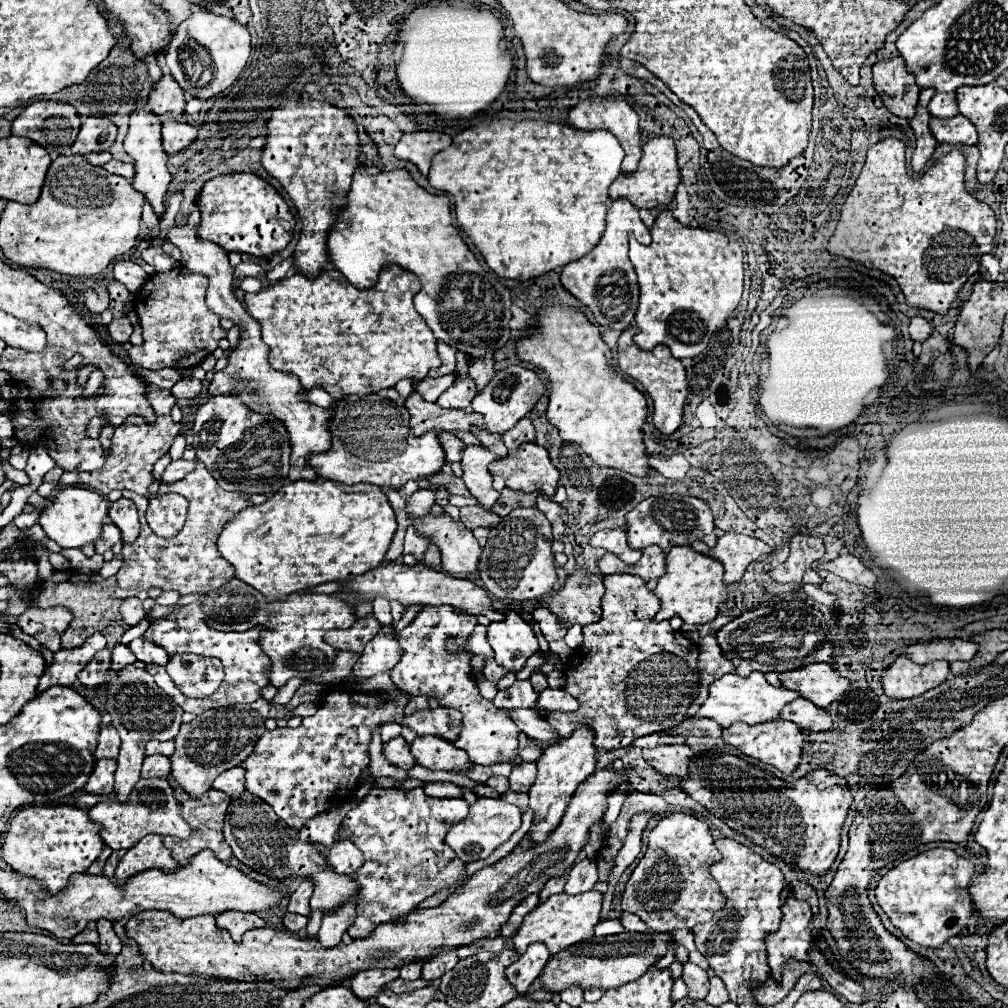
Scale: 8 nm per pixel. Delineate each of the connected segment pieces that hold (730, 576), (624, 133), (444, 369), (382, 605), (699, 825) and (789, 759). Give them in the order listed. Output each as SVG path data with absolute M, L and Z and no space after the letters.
M738 532L722 534L714 548L708 548L702 542L694 542L692 548L700 554L718 558L724 564L724 570L726 570L724 582L726 584L740 580L750 562L772 552L772 548L766 542L752 538L752 536L746 536L746 534L738 534Z
M606 96L606 98L598 98L598 100L596 98L582 100L582 104L570 108L568 122L570 122L570 126L580 128L580 130L594 130L594 128L606 128L606 130L610 130L618 138L620 146L626 152L624 162L622 162L622 172L636 170L638 160L640 160L640 152L642 152L642 146L640 146L640 128L638 128L638 114L634 112L634 108L626 100L614 98L614 96Z
M438 342L438 354L440 354L440 360L442 360L442 366L440 368L434 368L428 372L430 378L438 378L438 376L446 376L446 374L452 374L454 368L456 368L456 358L454 358L454 350L444 344L444 342Z
M376 598L372 602L374 606L374 618L380 622L380 624L392 624L392 616L390 616L390 602L386 598Z
M690 814L664 816L650 832L648 850L642 856L642 860L638 862L638 866L634 868L634 872L626 884L626 890L622 896L622 910L640 916L648 924L648 928L652 928L656 932L672 932L678 928L692 930L696 924L708 922L718 908L724 908L724 898L718 892L718 882L708 872L708 866L714 860L718 860L716 846L714 846L714 838L712 838L706 822L702 822Z
M782 718L778 720L772 720L772 722L762 722L762 724L754 724L754 726L748 726L748 724L732 724L730 728L722 730L722 738L736 746L742 754L746 756L752 756L760 762L766 762L770 766L776 766L780 772L784 774L790 774L798 762L800 762L800 754L802 754L802 742L804 742L804 736L800 732L800 728L794 724L794 722L786 722Z

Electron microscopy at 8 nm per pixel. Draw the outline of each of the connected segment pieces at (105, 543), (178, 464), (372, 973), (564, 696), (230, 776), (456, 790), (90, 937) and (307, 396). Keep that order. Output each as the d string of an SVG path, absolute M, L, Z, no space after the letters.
M106 520L102 540L98 540L98 544L94 544L96 552L98 552L98 554L106 554L106 552L108 552L108 550L112 550L112 546L114 546L114 544L118 544L118 542L122 542L122 534L120 534L118 526L116 526L116 524L112 524L110 520Z
M176 460L164 470L162 482L176 482L184 478L188 472L192 472L194 468L196 468L196 460Z
M370 968L370 970L362 970L352 978L350 988L358 998L368 1000L368 998L378 996L380 988L386 982L398 978L398 974L400 974L400 968Z
M546 688L538 694L536 706L540 710L546 710L546 712L574 712L574 710L578 710L578 700L572 698L564 690Z
M236 766L236 768L230 768L230 770L222 772L214 780L212 788L220 790L220 792L226 792L230 798L242 796L242 792L244 792L244 768Z
M428 782L424 784L424 790L428 796L452 796L452 798L462 798L462 788L452 782Z
M90 922L86 926L86 930L82 930L80 934L76 934L72 938L74 944L84 944L84 942L90 942L90 944L98 944L98 932L96 932L96 922Z
M320 386L320 388L312 388L312 390L308 390L308 392L302 392L300 394L300 398L304 398L304 400L310 400L312 404L316 404L316 406L324 406L324 408L330 408L330 404L334 404L334 398Z

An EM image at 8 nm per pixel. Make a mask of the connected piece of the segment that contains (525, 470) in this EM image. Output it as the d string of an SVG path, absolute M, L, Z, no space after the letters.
M526 442L514 454L508 454L502 460L496 460L488 466L490 474L502 476L506 486L522 492L542 492L554 496L560 472L548 458L546 448Z

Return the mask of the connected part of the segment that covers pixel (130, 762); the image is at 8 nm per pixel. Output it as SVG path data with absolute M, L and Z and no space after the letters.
M134 664L122 668L116 678L106 686L106 702L104 708L112 716L112 726L118 730L122 738L118 768L116 768L116 796L118 800L126 800L134 784L140 780L140 764L144 760L144 750L148 740L174 740L180 730L182 708L166 696L156 684L154 678L146 670L138 670Z

